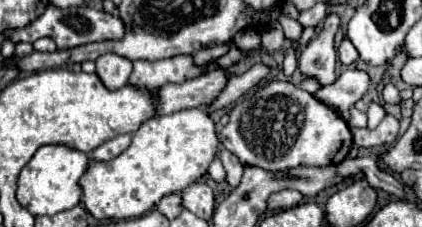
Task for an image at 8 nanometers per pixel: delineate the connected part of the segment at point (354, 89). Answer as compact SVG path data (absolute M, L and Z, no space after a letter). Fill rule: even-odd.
M347 69L337 77L335 83L321 87L317 93L313 93L313 97L335 109L349 123L353 105L363 97L367 89L369 89L367 73L359 69Z

